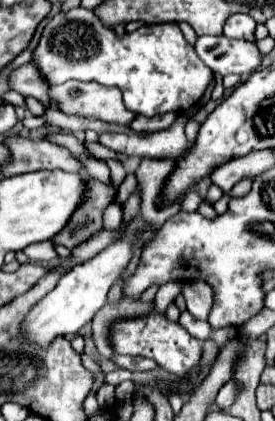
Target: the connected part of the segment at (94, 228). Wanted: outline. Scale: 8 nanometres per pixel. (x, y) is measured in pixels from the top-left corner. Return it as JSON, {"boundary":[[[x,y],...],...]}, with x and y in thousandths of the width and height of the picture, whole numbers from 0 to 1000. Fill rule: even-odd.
{"boundary":[[[324,418],[316,475],[287,485],[258,523],[236,532],[229,551],[193,561],[193,580],[273,589],[280,580],[302,580],[295,570],[324,570],[331,561],[360,556],[375,546],[375,504],[396,485],[418,480],[418,466],[425,466],[425,451]]]}

